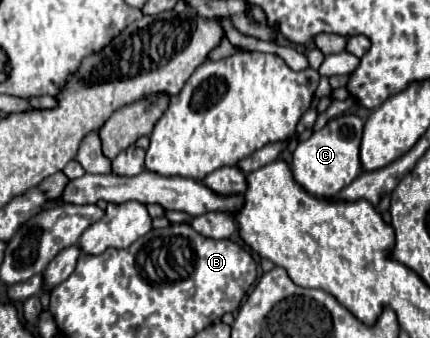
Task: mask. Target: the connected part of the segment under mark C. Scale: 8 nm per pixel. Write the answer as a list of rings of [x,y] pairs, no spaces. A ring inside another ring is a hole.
[[[341,114],[325,124],[319,132],[311,134],[305,142],[301,142],[293,152],[291,172],[293,180],[311,196],[317,198],[333,198],[349,186],[363,170],[359,160],[359,144],[361,144],[363,122],[353,114]]]

